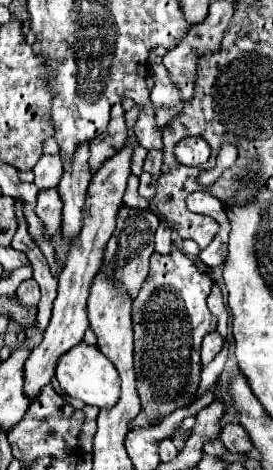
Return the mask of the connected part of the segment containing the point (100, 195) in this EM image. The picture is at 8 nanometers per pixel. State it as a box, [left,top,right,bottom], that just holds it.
[25,140,137,398]

